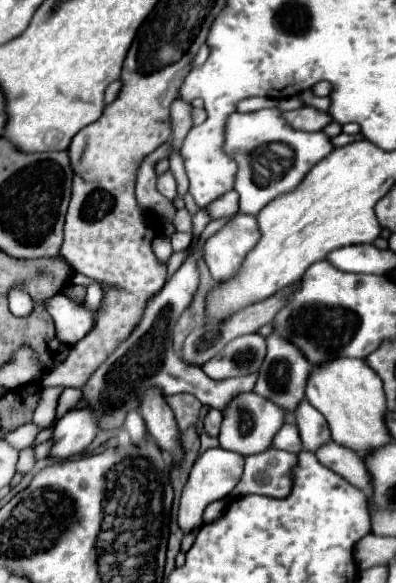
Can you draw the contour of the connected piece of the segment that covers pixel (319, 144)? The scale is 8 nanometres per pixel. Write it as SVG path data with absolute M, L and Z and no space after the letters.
M258 110L250 114L234 112L228 118L224 150L238 162L234 190L240 194L240 212L256 216L274 198L296 190L310 168L332 152L330 138L322 132L302 132L286 126L282 110Z

